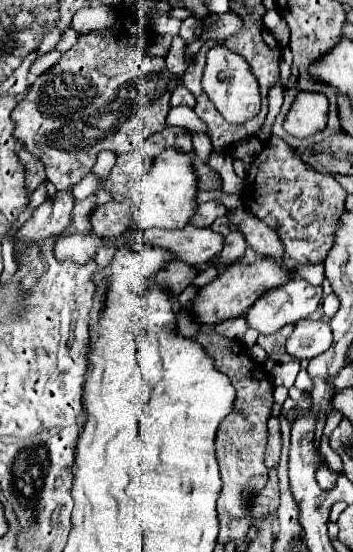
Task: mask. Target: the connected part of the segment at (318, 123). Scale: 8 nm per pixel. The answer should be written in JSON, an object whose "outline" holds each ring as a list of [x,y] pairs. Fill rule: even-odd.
{"outline":[[[299,92],[283,128],[291,136],[304,138],[325,130],[329,116],[329,100],[325,94]]]}

